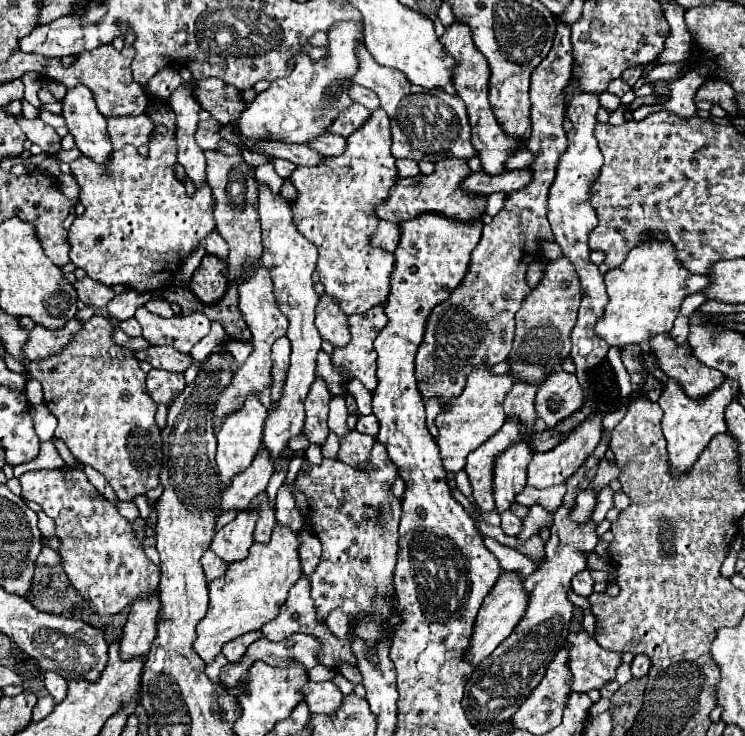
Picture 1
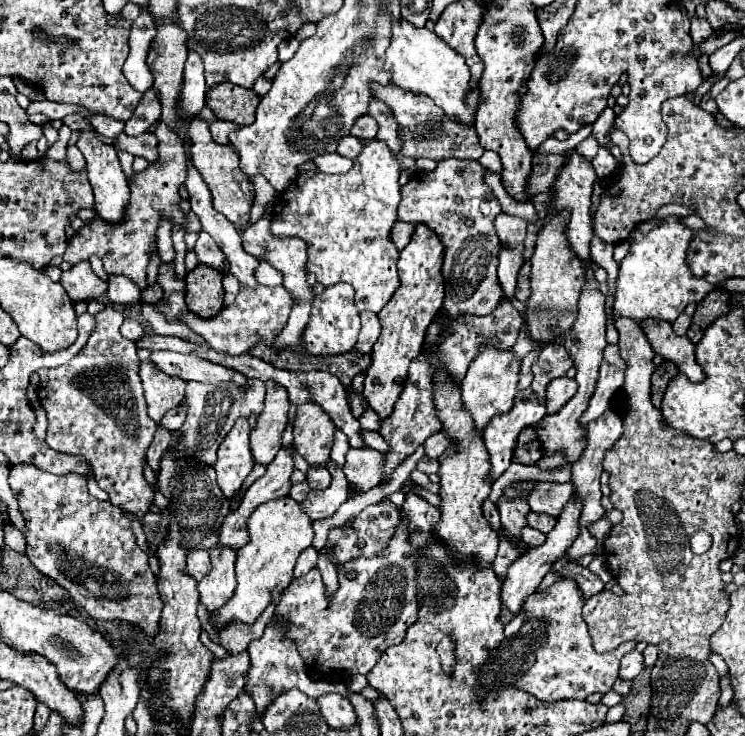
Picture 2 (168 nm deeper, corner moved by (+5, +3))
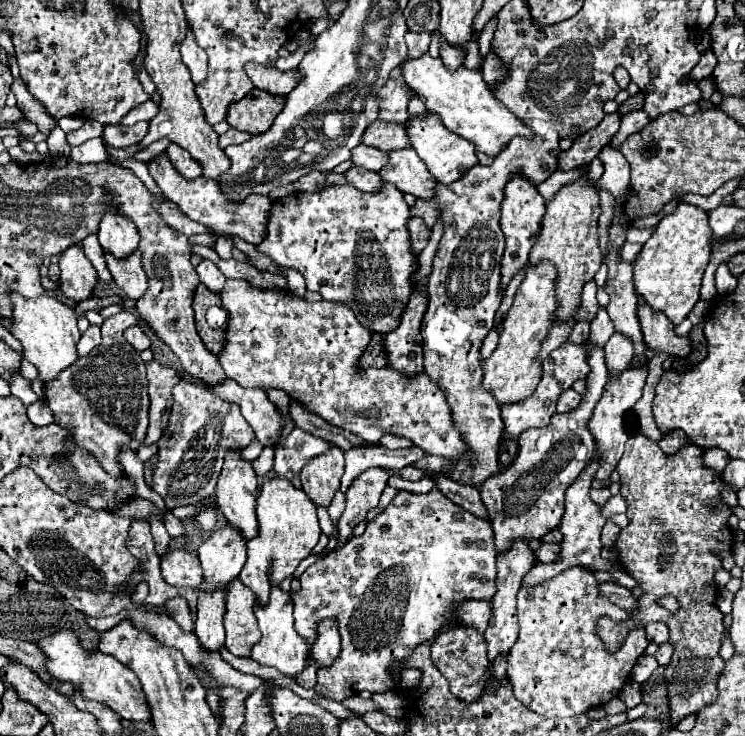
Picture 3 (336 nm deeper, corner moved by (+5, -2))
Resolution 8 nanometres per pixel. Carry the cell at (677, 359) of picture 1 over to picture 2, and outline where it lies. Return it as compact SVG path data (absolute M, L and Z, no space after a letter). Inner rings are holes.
M642 322L642 330L654 354L674 362L678 372L682 372L690 382L702 382L702 378L706 378L702 366L694 360L694 344L686 336L676 336L672 332L672 324Z

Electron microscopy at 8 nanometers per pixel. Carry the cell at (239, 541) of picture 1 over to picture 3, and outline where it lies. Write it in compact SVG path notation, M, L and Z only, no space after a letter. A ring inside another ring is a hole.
M216 589L214 593L198 593L198 611L196 611L196 629L194 635L198 637L202 649L216 653L224 645L224 599L222 589Z

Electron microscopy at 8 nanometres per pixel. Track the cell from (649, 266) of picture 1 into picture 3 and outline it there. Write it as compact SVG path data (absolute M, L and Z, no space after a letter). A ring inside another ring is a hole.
M680 201L672 213L668 213L660 219L654 235L646 241L644 249L640 251L640 255L634 261L636 293L640 293L654 311L666 313L674 325L682 323L688 317L688 313L692 311L694 303L700 299L698 291L700 291L700 281L702 281L704 269L708 265L708 259L710 259L710 241L712 241L712 229L708 225L708 213L700 207L694 207L690 203Z

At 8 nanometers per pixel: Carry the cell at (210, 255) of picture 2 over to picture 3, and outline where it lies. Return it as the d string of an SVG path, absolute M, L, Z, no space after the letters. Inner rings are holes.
M204 259L198 267L196 267L198 275L200 275L200 281L214 293L220 293L222 287L224 287L224 281L226 277L222 275L222 271L216 267L216 263L212 263L210 259Z

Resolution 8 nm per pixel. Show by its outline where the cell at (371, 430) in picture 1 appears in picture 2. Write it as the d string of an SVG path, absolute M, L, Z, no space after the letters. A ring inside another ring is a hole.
M362 430L362 438L364 438L364 442L370 448L376 448L378 452L386 452L386 442L384 442L384 438L378 432L374 432L374 430Z

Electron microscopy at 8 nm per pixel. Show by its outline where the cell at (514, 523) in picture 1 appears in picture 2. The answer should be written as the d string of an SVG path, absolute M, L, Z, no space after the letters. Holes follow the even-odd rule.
M526 526L526 528L522 528L520 530L522 532L522 540L528 544L528 546L540 546L542 542L544 542L544 534L542 532L538 532L538 530L534 530L534 528L530 528L530 526Z

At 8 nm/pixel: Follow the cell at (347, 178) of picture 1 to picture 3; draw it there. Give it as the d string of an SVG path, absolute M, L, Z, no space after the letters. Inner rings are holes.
M384 183L376 195L358 191L352 185L330 185L316 193L298 191L272 203L268 231L258 249L278 265L298 269L306 277L308 291L318 291L326 301L348 305L366 329L386 335L400 325L402 311L412 293L412 275L418 267L406 227L410 217L402 193L392 183Z

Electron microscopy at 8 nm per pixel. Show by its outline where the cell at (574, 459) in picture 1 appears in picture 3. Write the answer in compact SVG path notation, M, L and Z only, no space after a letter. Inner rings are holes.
M614 333L612 339L604 347L604 353L606 353L606 365L608 365L610 375L618 375L632 361L632 357L634 357L634 343L626 335Z

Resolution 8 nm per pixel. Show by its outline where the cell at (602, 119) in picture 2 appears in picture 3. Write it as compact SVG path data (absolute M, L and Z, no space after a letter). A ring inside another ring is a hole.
M610 145L598 157L604 161L604 175L596 181L596 187L608 189L616 199L626 199L630 195L630 167L626 157Z

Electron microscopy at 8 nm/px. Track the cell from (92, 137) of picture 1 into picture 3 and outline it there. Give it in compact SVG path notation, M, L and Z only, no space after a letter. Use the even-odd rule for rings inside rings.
M112 197L106 209L106 215L102 217L102 223L100 223L98 239L102 249L114 255L116 259L126 259L138 249L138 231L134 231L134 223L130 223L128 219L122 219L118 211L114 211Z

